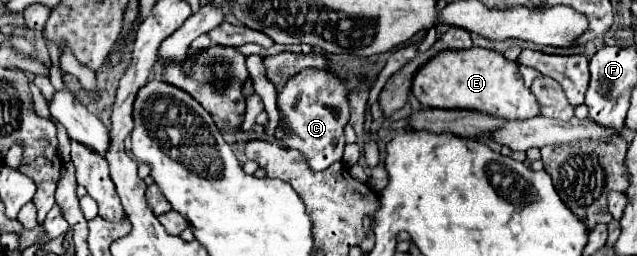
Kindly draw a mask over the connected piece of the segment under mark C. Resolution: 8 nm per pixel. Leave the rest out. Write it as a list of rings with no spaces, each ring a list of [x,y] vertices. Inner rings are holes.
[[[304,69],[292,75],[278,93],[280,123],[274,137],[288,149],[296,149],[304,155],[306,163],[314,171],[328,169],[334,161],[342,159],[344,151],[344,125],[350,119],[348,87],[346,79],[326,69]]]

